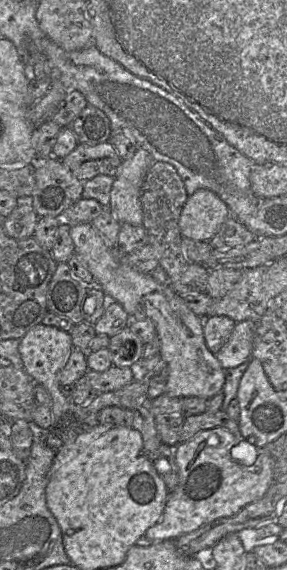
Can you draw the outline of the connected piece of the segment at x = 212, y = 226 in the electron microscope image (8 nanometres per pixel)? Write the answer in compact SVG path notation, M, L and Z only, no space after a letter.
M199 189L188 197L179 219L183 238L209 242L231 216L226 203L208 189Z

